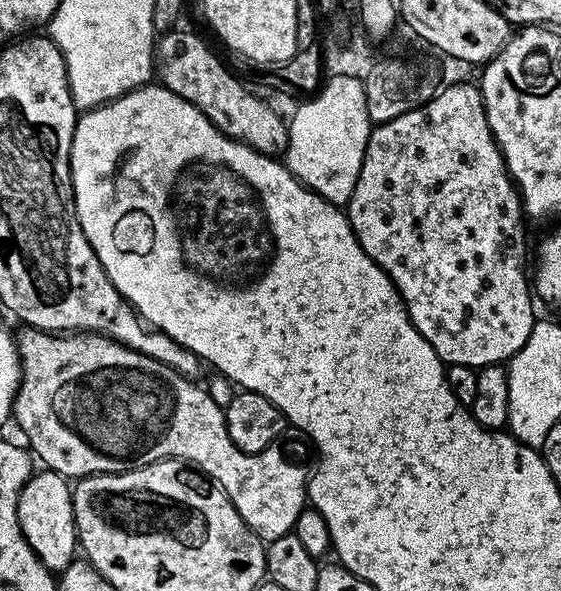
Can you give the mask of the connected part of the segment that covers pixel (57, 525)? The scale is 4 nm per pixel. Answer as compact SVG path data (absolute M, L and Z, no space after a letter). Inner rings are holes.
M49 470L35 471L22 487L18 499L18 521L28 546L32 546L32 550L42 559L42 565L51 573L61 573L75 559L78 529L74 527L74 502L67 477Z

